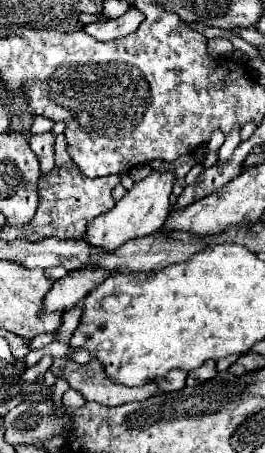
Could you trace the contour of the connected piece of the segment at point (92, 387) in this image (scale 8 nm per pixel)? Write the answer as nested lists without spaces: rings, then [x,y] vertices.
[[[53,358],[49,368],[57,378],[65,378],[73,390],[77,390],[85,400],[103,406],[117,406],[135,400],[147,400],[159,392],[155,382],[147,382],[141,388],[113,386],[113,382],[103,374],[103,366],[91,360],[89,364],[77,364],[65,358]]]

